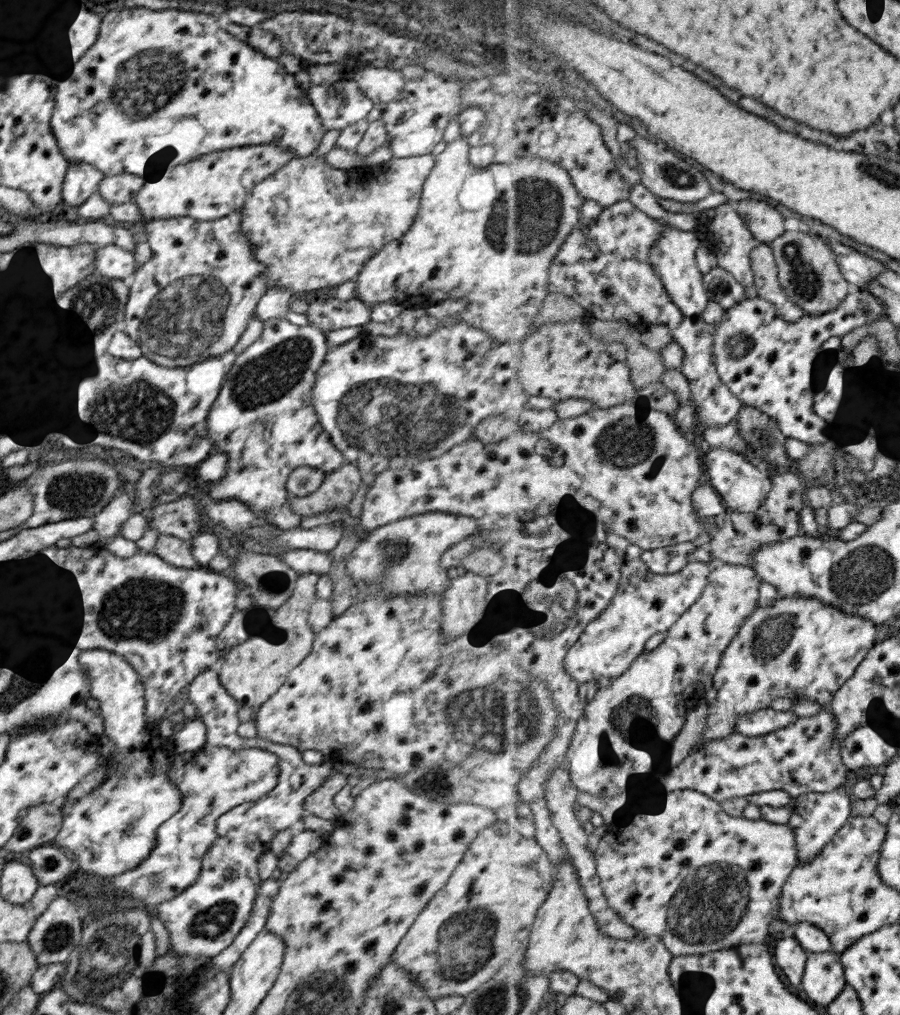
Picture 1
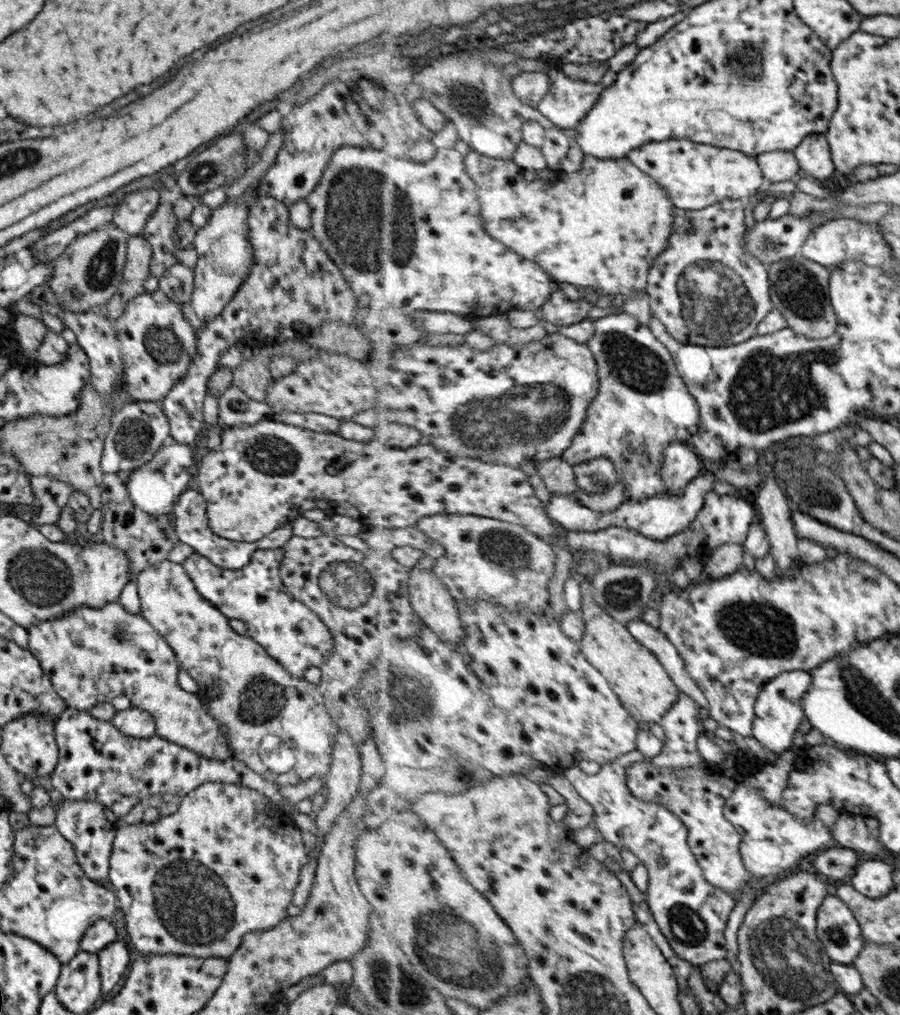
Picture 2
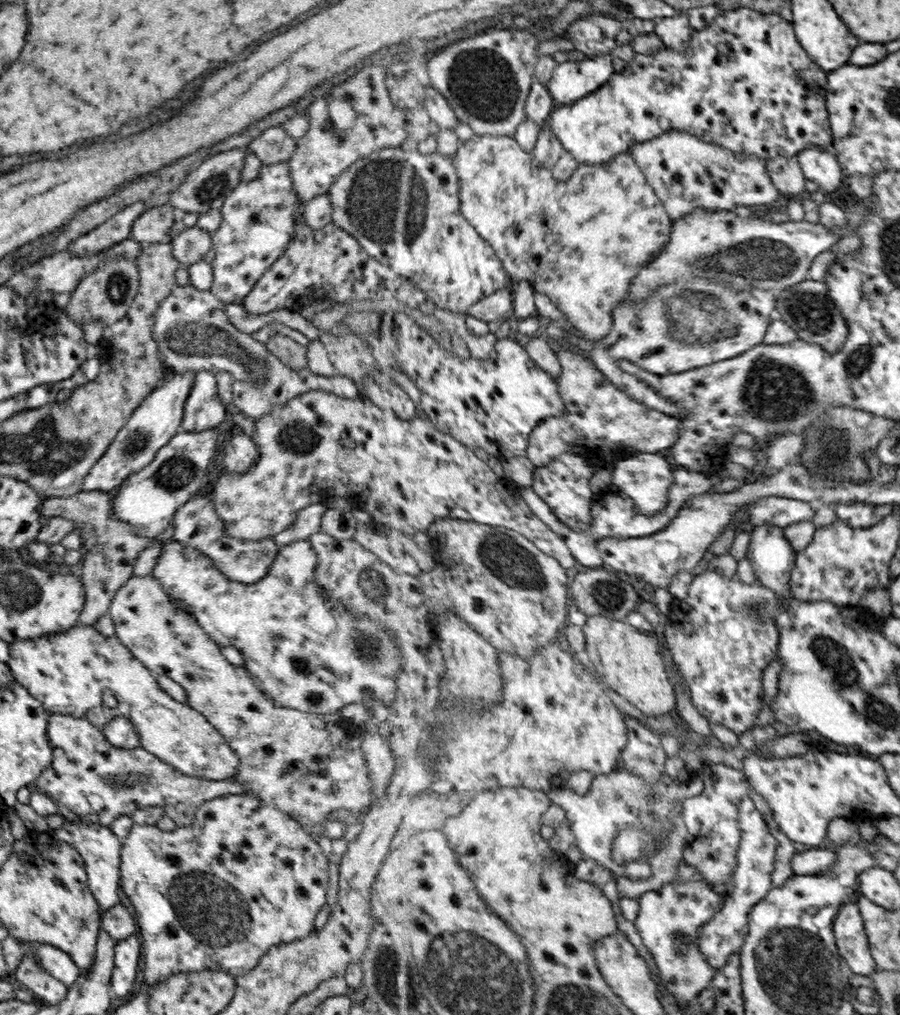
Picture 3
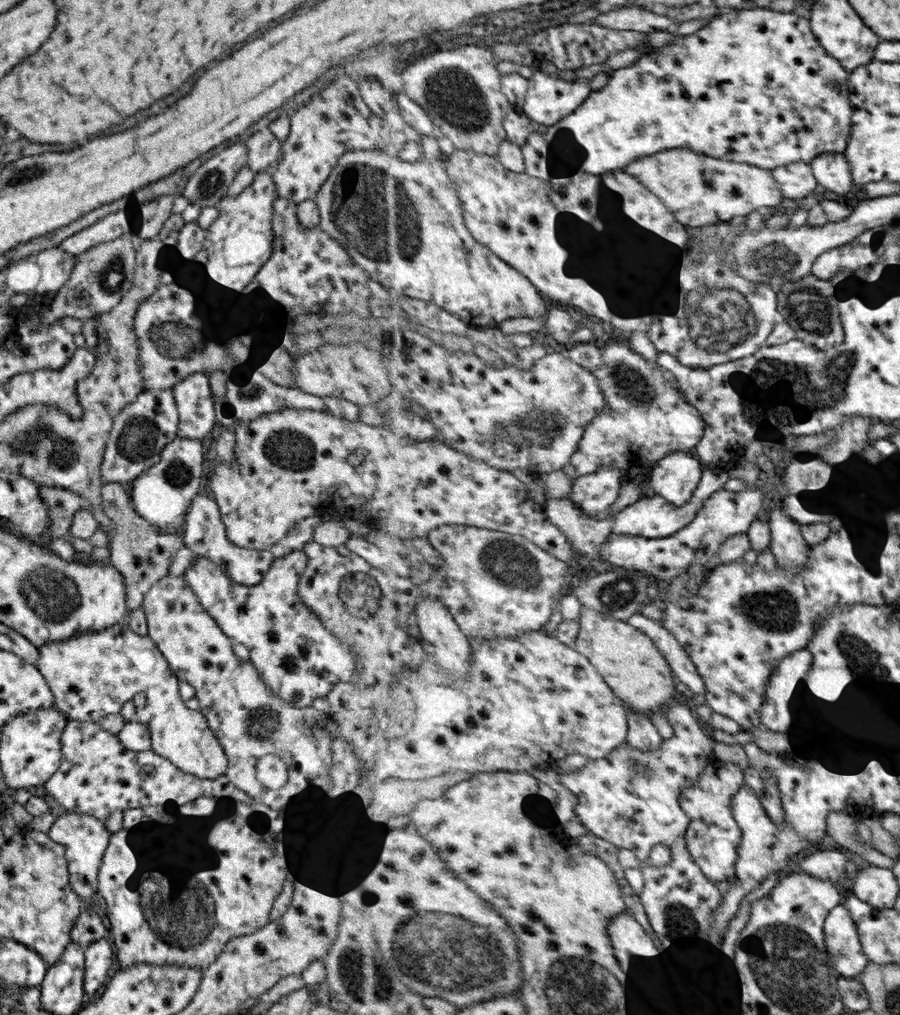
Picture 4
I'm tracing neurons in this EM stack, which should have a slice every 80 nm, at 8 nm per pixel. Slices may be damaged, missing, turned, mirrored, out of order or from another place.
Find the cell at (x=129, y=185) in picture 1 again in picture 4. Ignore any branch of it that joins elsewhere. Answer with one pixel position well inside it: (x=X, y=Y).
(x=797, y=179)

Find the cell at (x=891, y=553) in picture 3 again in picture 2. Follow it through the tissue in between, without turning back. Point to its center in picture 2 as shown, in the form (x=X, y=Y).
(x=734, y=637)

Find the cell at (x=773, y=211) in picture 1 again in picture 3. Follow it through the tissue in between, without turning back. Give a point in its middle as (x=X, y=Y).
(x=150, y=229)

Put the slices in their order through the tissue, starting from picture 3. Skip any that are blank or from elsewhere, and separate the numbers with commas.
3, 4, 2, 1

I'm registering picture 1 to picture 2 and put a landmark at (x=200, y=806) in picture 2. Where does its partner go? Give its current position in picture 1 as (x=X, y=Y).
(x=699, y=812)

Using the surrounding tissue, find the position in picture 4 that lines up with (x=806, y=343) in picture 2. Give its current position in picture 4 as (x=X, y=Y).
(x=814, y=354)

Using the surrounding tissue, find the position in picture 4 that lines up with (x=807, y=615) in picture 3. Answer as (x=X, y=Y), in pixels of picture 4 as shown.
(x=831, y=612)

